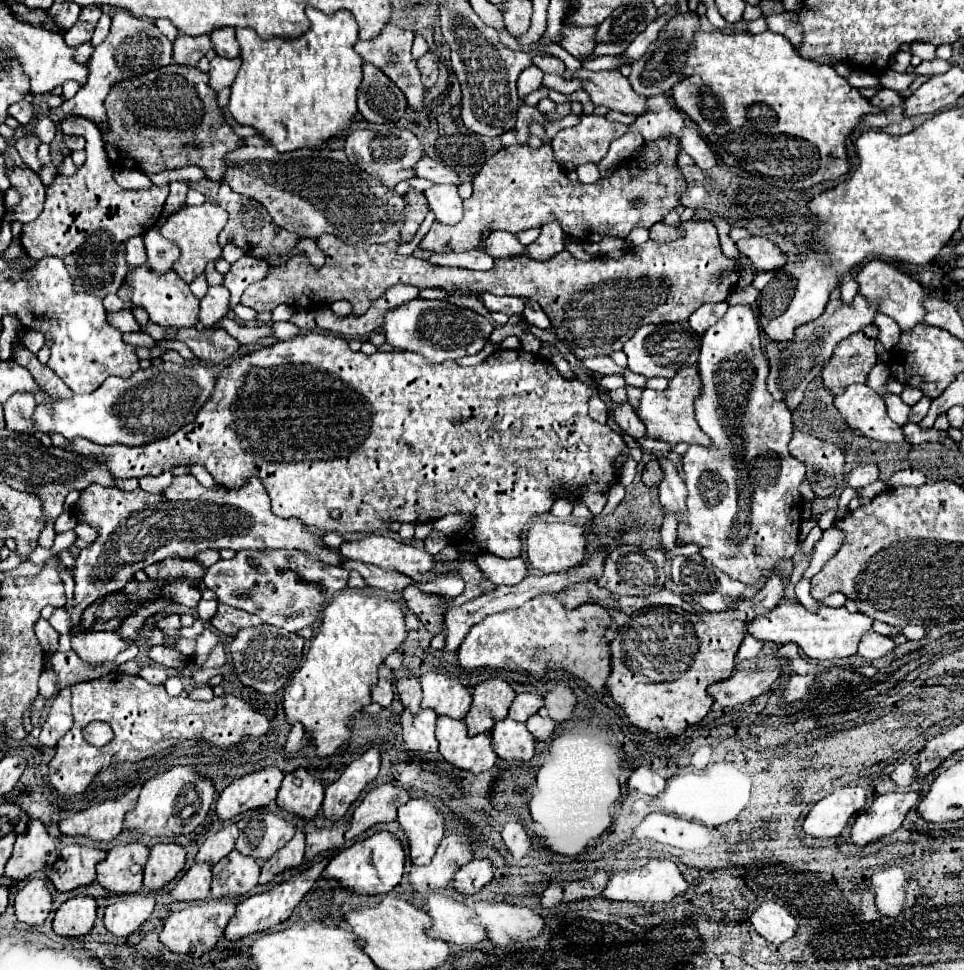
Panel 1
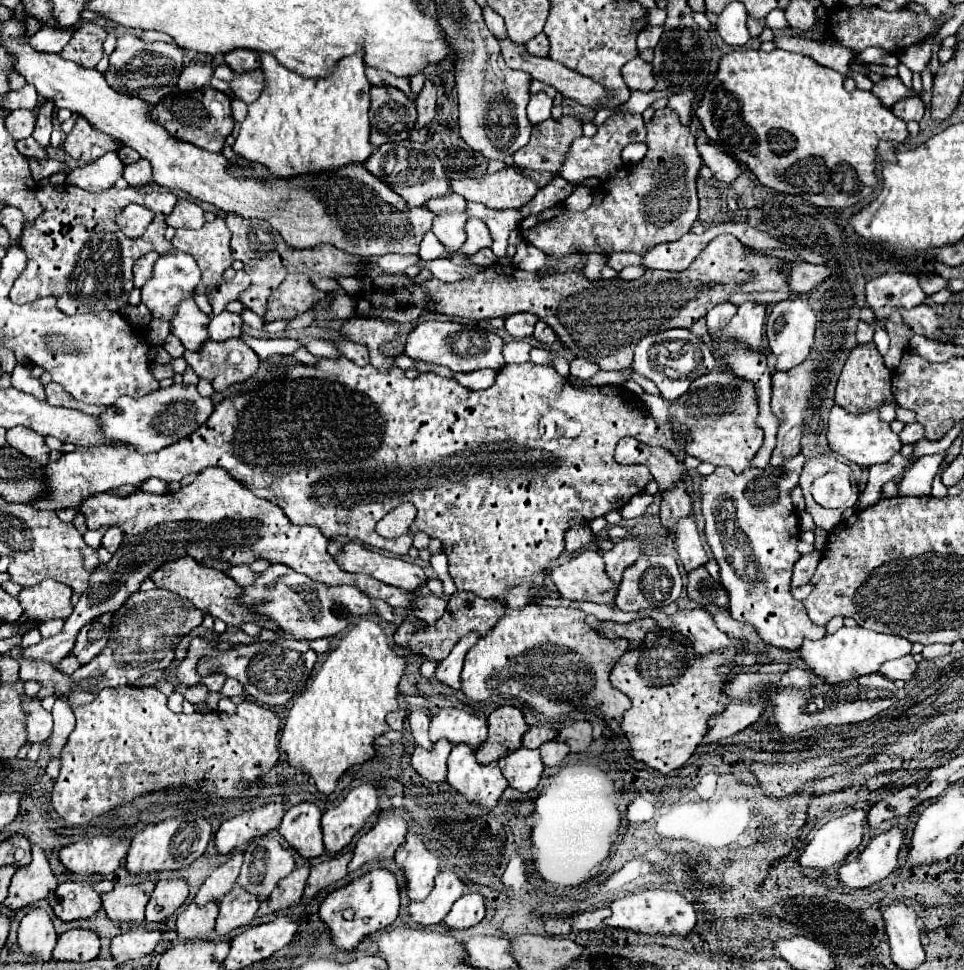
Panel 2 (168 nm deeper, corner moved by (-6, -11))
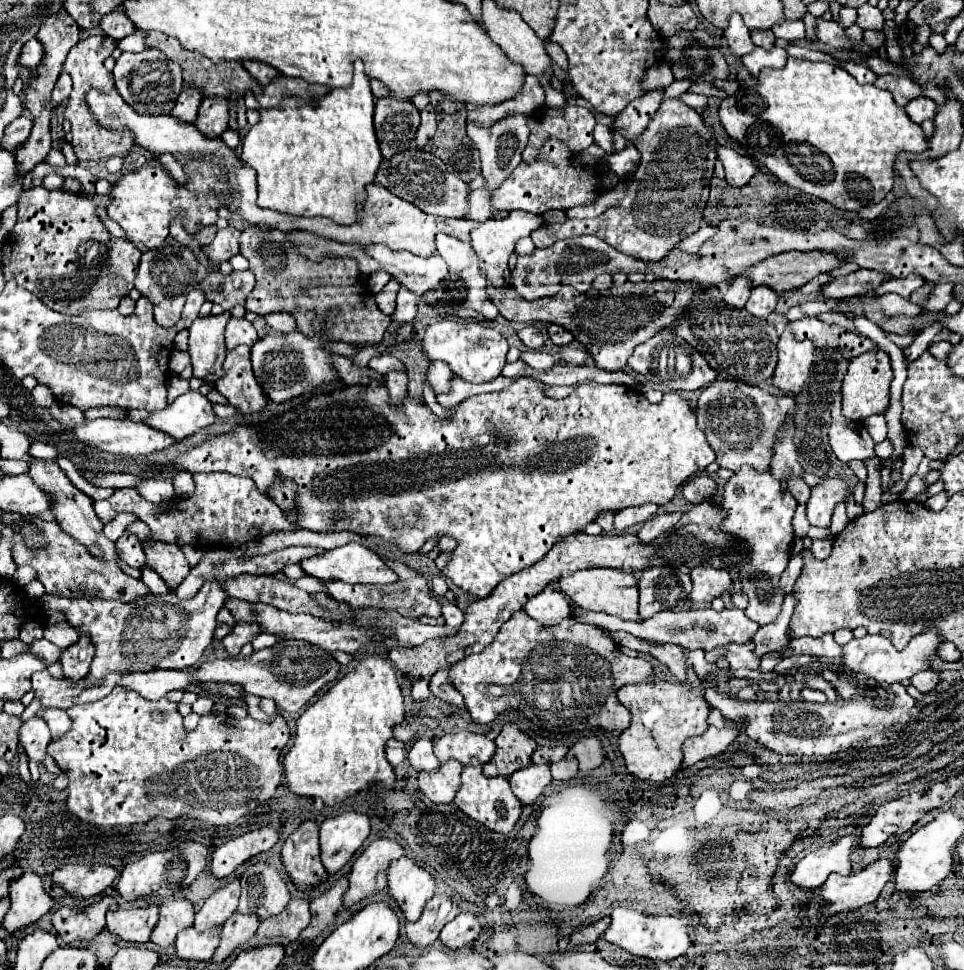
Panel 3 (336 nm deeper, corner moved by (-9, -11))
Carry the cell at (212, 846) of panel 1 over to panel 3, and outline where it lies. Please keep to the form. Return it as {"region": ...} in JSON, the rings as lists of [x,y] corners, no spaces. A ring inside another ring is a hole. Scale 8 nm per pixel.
{"region":[[[233,879],[229,885],[221,887],[205,901],[201,911],[195,915],[195,929],[207,931],[221,927],[235,913],[237,903],[239,903],[239,879]]]}

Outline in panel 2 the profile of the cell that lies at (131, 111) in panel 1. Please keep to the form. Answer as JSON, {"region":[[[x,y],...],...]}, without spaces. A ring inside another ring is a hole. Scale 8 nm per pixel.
{"region":[[[202,87],[192,93],[170,93],[150,111],[150,117],[162,125],[172,137],[202,147],[206,151],[220,153],[224,149],[224,139],[232,133],[234,119],[230,111],[230,97],[212,87]]]}

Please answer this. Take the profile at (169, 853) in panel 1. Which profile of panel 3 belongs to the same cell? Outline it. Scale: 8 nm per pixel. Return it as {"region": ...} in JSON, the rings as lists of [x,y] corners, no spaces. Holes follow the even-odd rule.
{"region":[[[177,899],[177,901],[165,901],[161,905],[161,913],[159,913],[159,923],[153,929],[151,935],[151,943],[155,943],[161,949],[167,949],[175,943],[177,933],[181,929],[187,929],[193,925],[193,905],[187,899]]]}

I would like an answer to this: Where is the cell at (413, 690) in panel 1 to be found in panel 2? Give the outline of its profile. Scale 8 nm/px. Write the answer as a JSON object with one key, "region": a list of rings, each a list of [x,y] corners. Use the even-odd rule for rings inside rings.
{"region":[[[414,709],[410,711],[410,729],[412,729],[412,735],[414,735],[414,743],[416,745],[422,745],[424,749],[430,749],[432,747],[432,741],[428,737],[428,713],[424,709]]]}

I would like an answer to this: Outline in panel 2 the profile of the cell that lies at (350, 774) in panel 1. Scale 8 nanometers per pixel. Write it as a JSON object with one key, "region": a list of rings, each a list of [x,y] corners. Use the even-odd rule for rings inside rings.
{"region":[[[362,783],[352,789],[336,809],[328,809],[322,815],[322,833],[326,851],[338,853],[350,843],[350,839],[364,827],[366,819],[378,807],[378,791],[370,783]]]}

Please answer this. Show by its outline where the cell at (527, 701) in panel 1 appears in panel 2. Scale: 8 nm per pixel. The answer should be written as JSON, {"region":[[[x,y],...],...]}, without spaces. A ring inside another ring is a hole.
{"region":[[[530,725],[530,729],[526,731],[526,735],[522,739],[522,745],[534,749],[534,747],[540,747],[542,743],[546,743],[554,737],[556,737],[556,729],[546,727],[546,725]]]}

